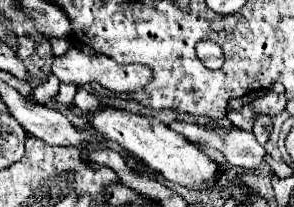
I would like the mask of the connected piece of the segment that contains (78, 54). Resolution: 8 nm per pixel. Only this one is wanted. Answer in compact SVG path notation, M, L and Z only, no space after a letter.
M70 46L62 56L56 56L54 64L52 64L52 72L56 74L56 78L60 82L66 82L66 84L80 86L80 84L94 80L112 92L136 92L136 90L144 88L152 80L152 74L154 74L152 68L148 68L144 64L122 66L122 64L116 64L114 60L110 60L110 56L92 52L86 46Z

